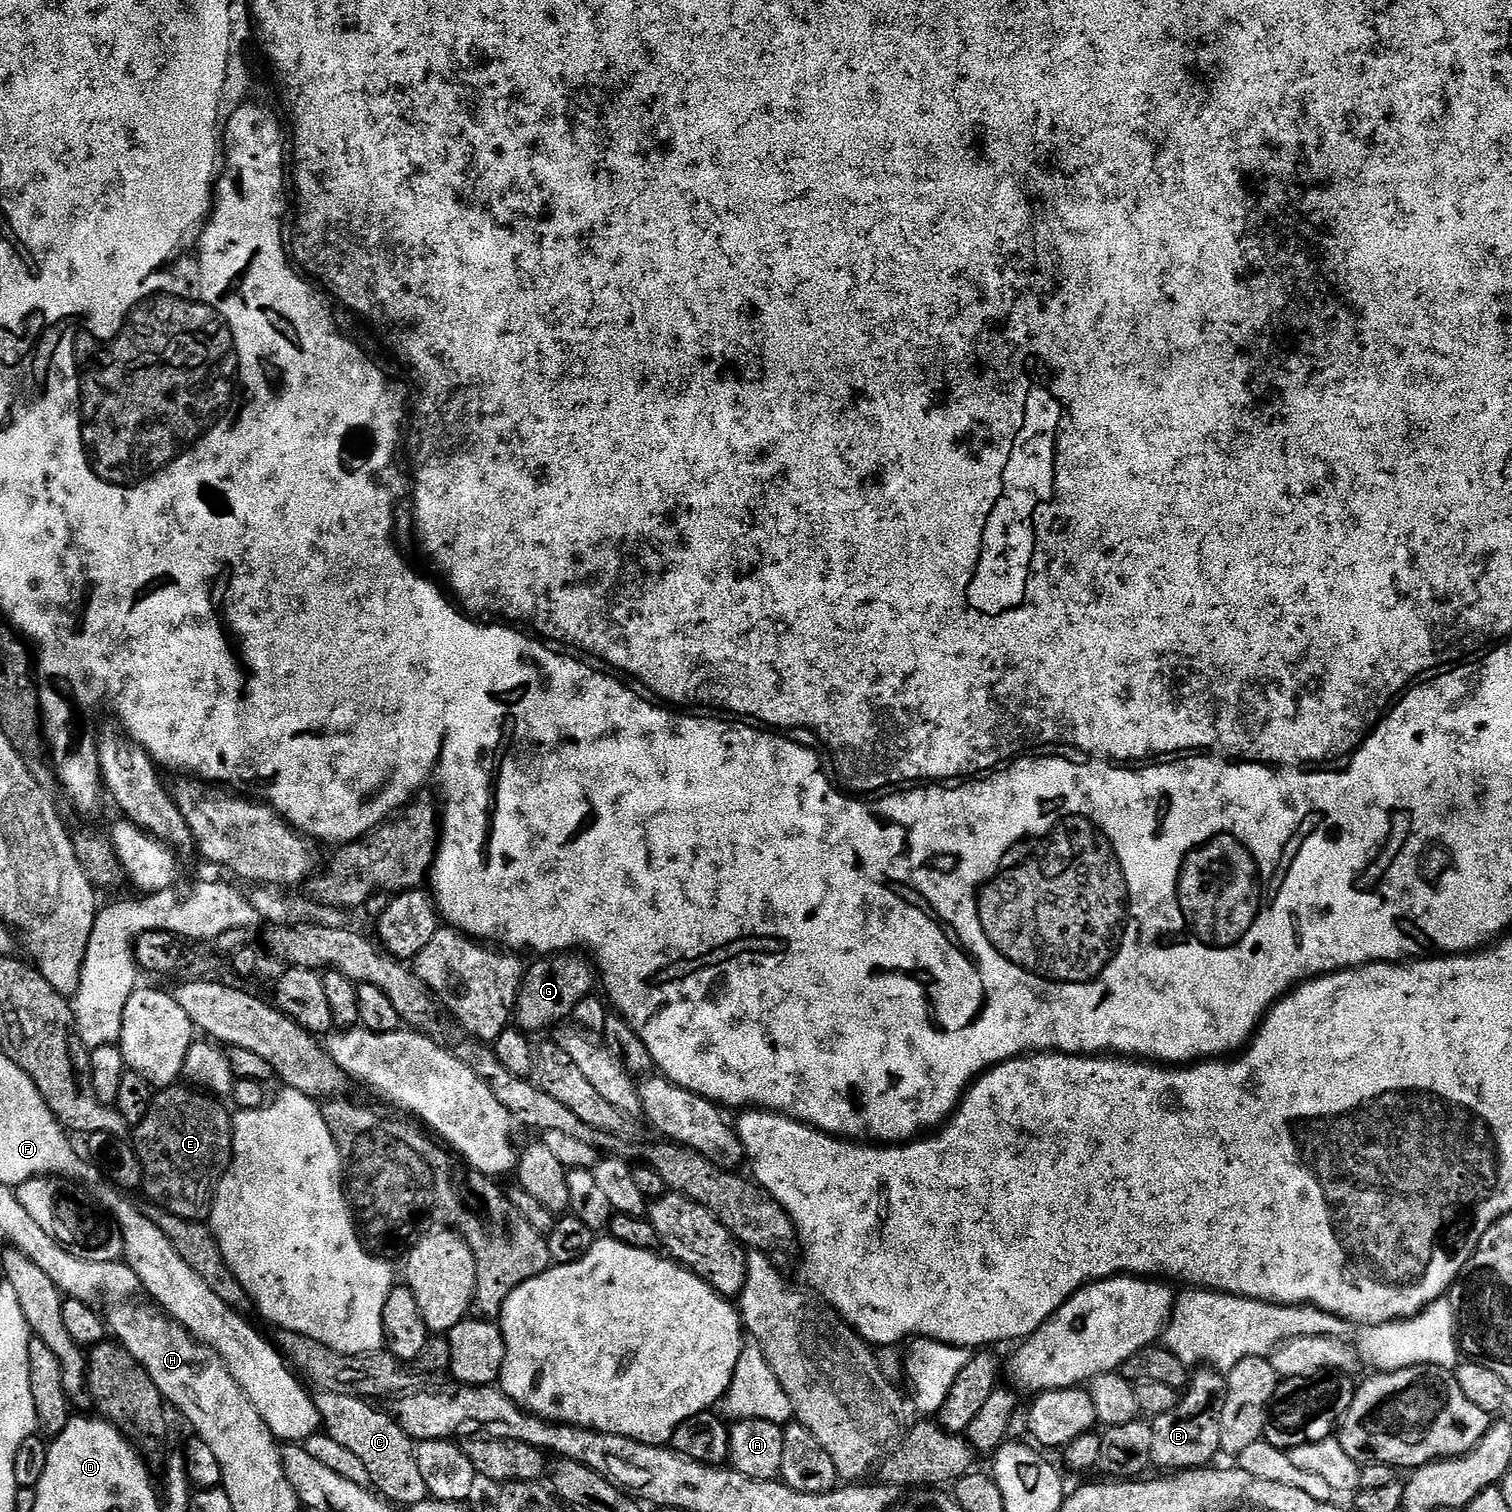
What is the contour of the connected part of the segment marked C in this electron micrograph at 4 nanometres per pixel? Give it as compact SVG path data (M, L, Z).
M316 1392L314 1401L323 1431L365 1464L366 1471L370 1473L371 1487L385 1500L391 1500L397 1506L411 1506L429 1499L426 1481L422 1479L414 1458L416 1444L404 1433L395 1415L388 1413L387 1416L380 1409L383 1407L365 1400L363 1396Z

